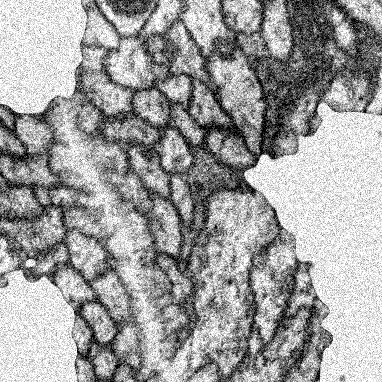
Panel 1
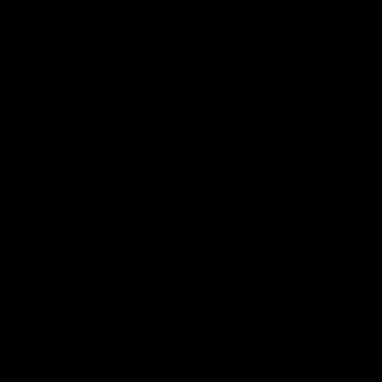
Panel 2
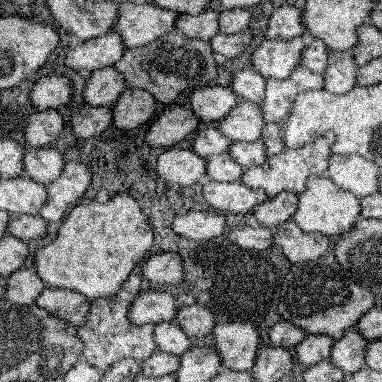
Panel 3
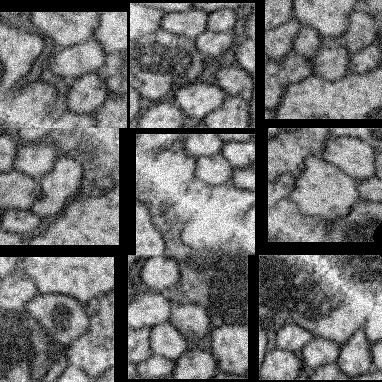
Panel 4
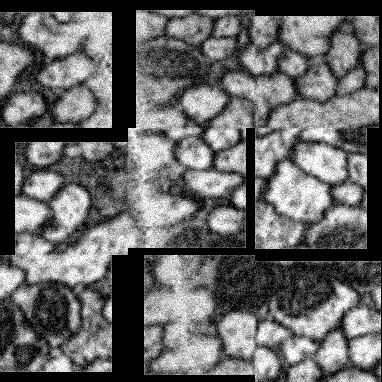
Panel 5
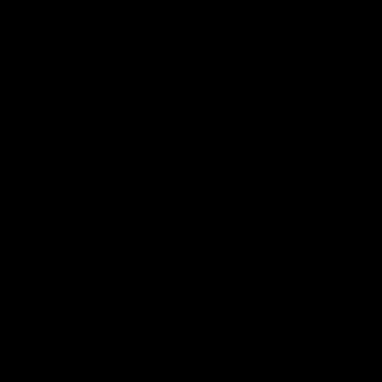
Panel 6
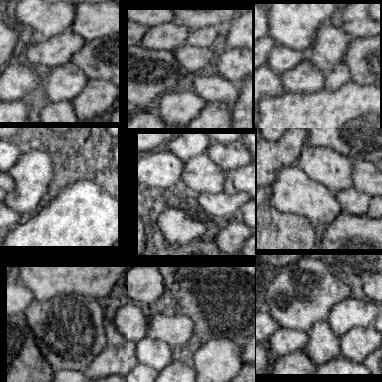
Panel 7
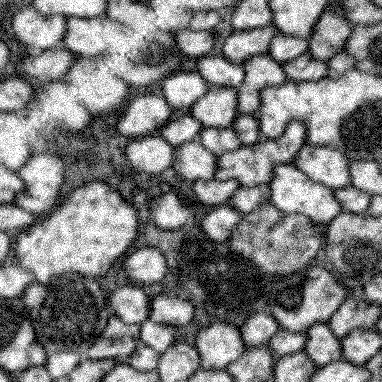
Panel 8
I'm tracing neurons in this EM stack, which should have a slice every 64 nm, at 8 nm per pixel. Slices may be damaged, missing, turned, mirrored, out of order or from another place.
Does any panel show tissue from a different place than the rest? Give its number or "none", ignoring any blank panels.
1

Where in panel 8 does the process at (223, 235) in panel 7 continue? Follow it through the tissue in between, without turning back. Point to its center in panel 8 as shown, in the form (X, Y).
(218, 226)

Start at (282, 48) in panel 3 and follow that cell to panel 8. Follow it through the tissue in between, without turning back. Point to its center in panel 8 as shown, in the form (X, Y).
(243, 44)

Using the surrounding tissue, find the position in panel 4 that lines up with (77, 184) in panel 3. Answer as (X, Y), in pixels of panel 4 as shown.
(76, 179)

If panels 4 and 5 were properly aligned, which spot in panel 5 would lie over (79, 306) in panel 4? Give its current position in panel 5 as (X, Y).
(70, 296)

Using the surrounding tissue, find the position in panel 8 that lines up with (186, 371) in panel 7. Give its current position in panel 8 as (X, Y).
(194, 352)

